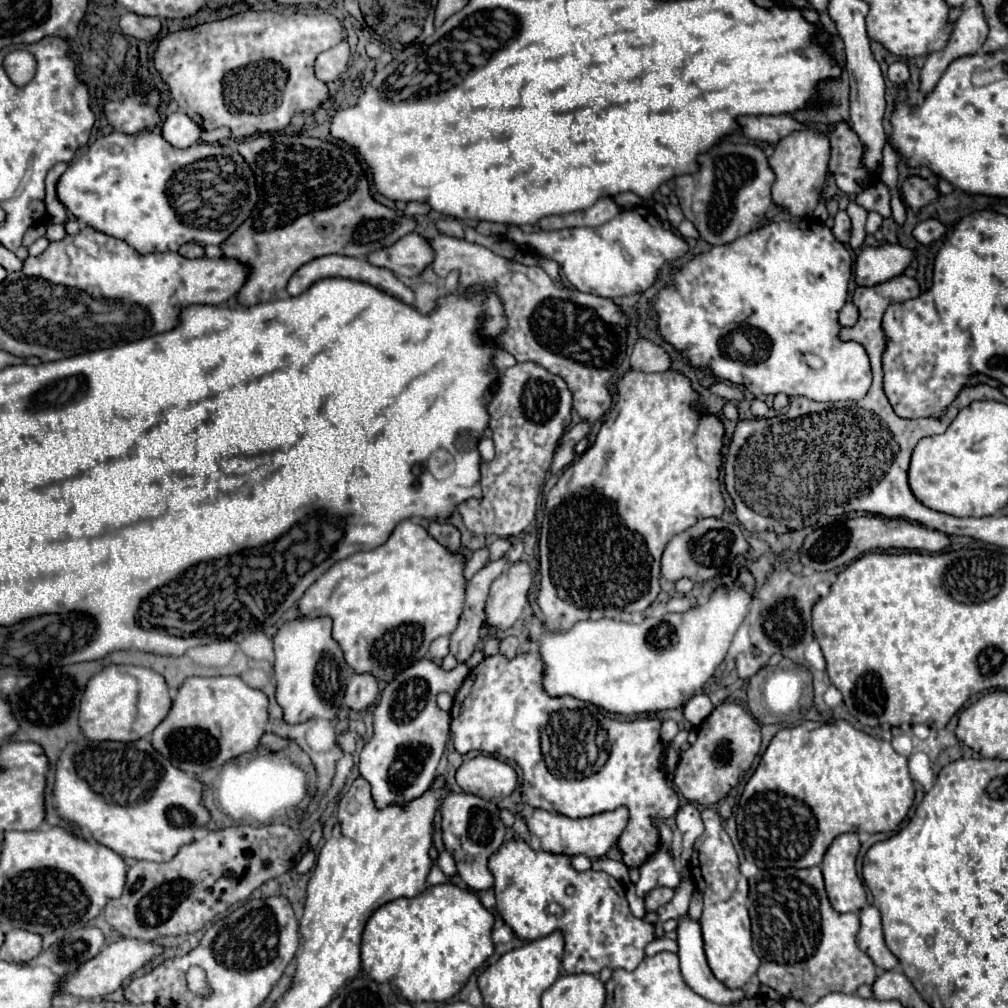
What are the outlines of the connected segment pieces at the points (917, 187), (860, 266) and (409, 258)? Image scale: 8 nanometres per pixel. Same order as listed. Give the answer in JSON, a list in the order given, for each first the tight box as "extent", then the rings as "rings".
[{"extent":[902,176,938,212],"rings":[[[916,176],[908,178],[902,186],[902,194],[904,194],[904,200],[908,202],[908,206],[918,212],[922,206],[934,202],[938,198],[936,182],[938,182],[938,178],[928,178],[928,180],[916,178]]]},{"extent":[854,244,912,286],"rings":[[[882,244],[876,248],[864,248],[856,258],[856,268],[854,268],[856,286],[876,286],[880,282],[890,280],[892,276],[900,276],[902,268],[906,268],[910,260],[912,260],[912,252],[898,244]]]},{"extent":[368,234,432,276],"rings":[[[408,234],[388,248],[370,252],[368,262],[388,268],[396,276],[418,276],[432,262],[432,252],[428,252],[426,238],[418,234]]]}]

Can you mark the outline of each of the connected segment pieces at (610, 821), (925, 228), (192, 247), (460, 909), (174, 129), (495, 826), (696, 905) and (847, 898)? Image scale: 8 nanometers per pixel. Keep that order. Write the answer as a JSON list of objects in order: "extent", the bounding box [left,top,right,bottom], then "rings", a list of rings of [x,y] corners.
[{"extent":[528,806,628,858],"rings":[[[620,806],[612,812],[602,812],[588,818],[566,818],[562,814],[554,814],[548,810],[534,810],[532,818],[528,820],[528,830],[540,838],[542,850],[552,854],[566,854],[566,856],[578,856],[584,854],[588,858],[602,858],[620,838],[622,830],[628,824],[628,808]]]},{"extent":[912,218,946,246],"rings":[[[930,218],[930,220],[918,222],[912,234],[914,234],[914,238],[916,238],[916,242],[918,242],[918,244],[928,246],[930,242],[934,242],[934,240],[942,238],[942,236],[944,236],[944,232],[946,232],[946,226],[944,226],[944,224],[940,224],[938,220]]]},{"extent":[178,244,204,258],"rings":[[[184,244],[180,250],[178,250],[180,256],[184,258],[202,258],[204,256],[204,248],[198,246],[198,244]]]},{"extent":[362,884,494,1002],"rings":[[[454,884],[428,886],[422,894],[392,900],[370,916],[362,934],[362,968],[376,982],[396,986],[398,996],[408,1002],[446,1002],[458,994],[472,972],[492,956],[492,924],[494,916],[482,906],[476,894]]]},{"extent":[162,112,200,148],"rings":[[[184,112],[168,114],[166,122],[162,124],[162,136],[176,148],[188,148],[200,140],[200,126],[186,116]]]},{"extent":[440,792,506,892],"rings":[[[460,792],[444,796],[440,804],[440,814],[442,814],[444,846],[448,852],[452,852],[460,878],[476,892],[492,888],[494,876],[488,870],[488,858],[492,856],[492,852],[496,852],[496,848],[500,848],[506,834],[506,826],[498,816],[498,806],[490,800]]]},{"extent":[690,890,702,920],"rings":[[[694,890],[692,900],[690,900],[690,916],[694,920],[698,920],[700,914],[702,914],[702,892],[700,890]]]},{"extent":[822,832,866,912],"rings":[[[854,832],[840,834],[828,848],[822,862],[826,892],[830,904],[838,912],[860,912],[866,906],[866,890],[854,866],[858,850],[860,840]]]}]

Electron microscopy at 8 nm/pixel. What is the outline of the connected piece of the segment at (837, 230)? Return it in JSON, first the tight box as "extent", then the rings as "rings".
{"extent":[834,210,852,244],"rings":[[[839,210],[834,218],[834,236],[836,240],[840,240],[842,244],[848,244],[850,240],[850,230],[852,230],[852,224],[850,224],[850,218],[845,210]]]}

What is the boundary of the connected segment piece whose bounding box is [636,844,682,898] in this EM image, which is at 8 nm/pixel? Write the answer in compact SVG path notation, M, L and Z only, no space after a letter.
M660 844L656 852L640 866L640 880L636 882L636 894L642 898L650 890L666 886L676 890L682 882L682 874L676 870L674 854Z

